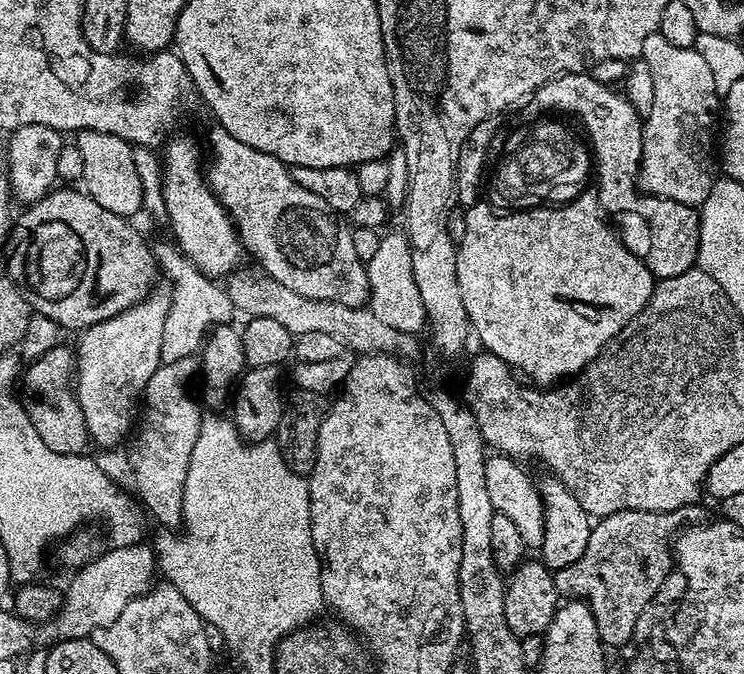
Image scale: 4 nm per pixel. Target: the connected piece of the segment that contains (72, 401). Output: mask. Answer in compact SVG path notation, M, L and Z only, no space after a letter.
M57 343L46 354L29 363L24 368L25 372L23 369L18 396L31 424L34 425L34 430L38 430L38 438L42 438L42 442L46 442L46 446L50 446L54 454L79 456L89 451L90 437L82 406L76 401L74 391L76 358L73 349L64 344Z

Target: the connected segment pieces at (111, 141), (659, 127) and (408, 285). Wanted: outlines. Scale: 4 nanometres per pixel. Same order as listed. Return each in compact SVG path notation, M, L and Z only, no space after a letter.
M82 130L75 133L74 143L82 154L83 187L88 195L94 198L94 202L110 210L110 214L125 218L132 218L136 211L139 213L144 207L144 191L142 178L138 178L138 166L134 164L133 145L114 134L98 130Z
M659 32L650 34L650 38L646 38L646 42L642 42L642 50L640 56L646 62L646 66L650 70L650 78L654 78L654 106L650 106L650 110L643 117L644 133L642 134L642 158L640 159L640 179L638 187L641 193L648 194L649 197L657 200L669 200L670 202L678 202L685 204L691 208L703 204L706 194L710 194L712 184L718 179L717 173L712 173L712 146L714 150L714 137L718 132L718 113L722 108L722 96L717 92L714 86L714 78L710 74L710 69L702 59L702 54L698 54L695 48L683 48L682 46L674 46L671 42L666 42L666 38L662 38Z
M397 230L387 236L381 235L378 251L374 258L366 262L368 269L367 307L371 308L374 318L386 322L386 326L394 326L394 330L420 334L428 324L428 311L422 306L422 294L418 294L418 286L414 284L412 269L412 248L408 245L408 237Z

